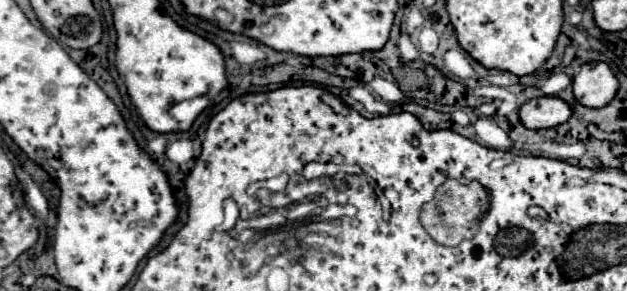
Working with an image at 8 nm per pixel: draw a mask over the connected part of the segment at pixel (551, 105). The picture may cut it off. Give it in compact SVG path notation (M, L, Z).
M535 98L525 102L519 108L519 120L529 130L541 130L541 128L555 128L563 122L567 122L571 116L571 108L561 98Z

